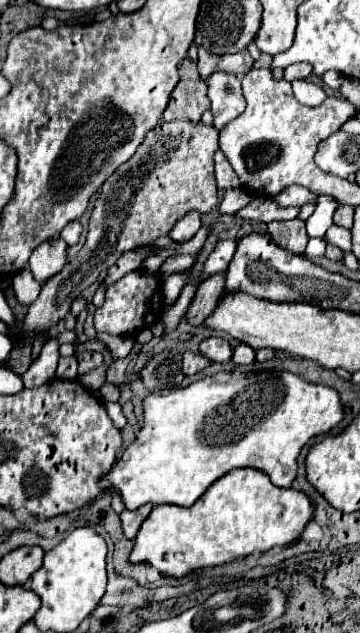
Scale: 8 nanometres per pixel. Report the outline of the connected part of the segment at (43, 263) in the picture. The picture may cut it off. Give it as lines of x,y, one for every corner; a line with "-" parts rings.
51,238
43,242
29,258
29,270
37,282
45,282
55,276
67,264
67,244
61,238

